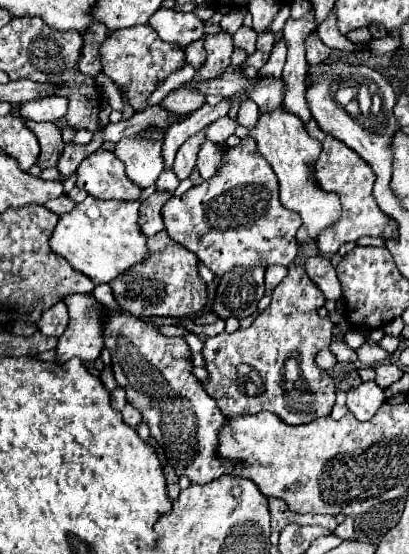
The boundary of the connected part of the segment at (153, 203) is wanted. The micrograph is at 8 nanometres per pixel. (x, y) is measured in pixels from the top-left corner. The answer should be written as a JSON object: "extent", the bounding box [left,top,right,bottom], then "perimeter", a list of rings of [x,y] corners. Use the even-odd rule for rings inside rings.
{"extent":[140,191,172,235],"perimeter":[[[154,191],[146,201],[142,201],[140,207],[140,229],[144,231],[144,235],[156,235],[158,231],[164,229],[164,221],[160,215],[160,209],[164,207],[164,203],[172,197],[172,193],[168,191]]]}

